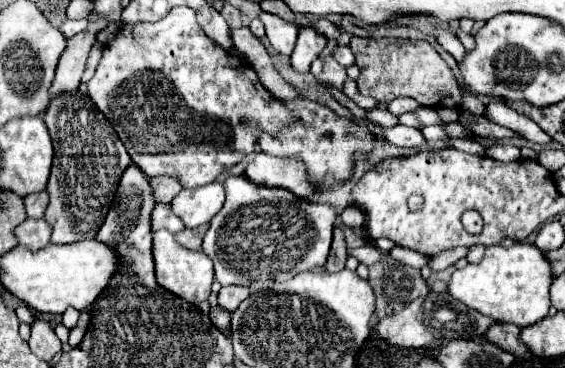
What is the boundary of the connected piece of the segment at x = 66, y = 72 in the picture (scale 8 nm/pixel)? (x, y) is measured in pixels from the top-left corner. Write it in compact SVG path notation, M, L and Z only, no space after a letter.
M97 19L97 21L93 21L93 25L87 31L77 33L75 37L69 39L67 49L63 51L63 55L59 59L59 65L57 65L57 71L55 71L55 81L51 85L49 99L55 99L61 93L79 89L79 83L81 83L81 75L83 75L83 69L85 69L85 63L87 63L89 49L95 43L95 35L101 29L105 29L105 21Z

